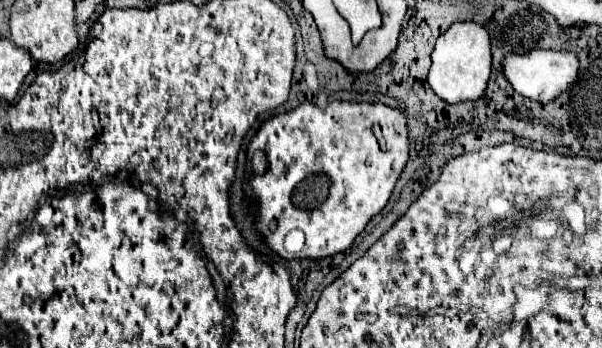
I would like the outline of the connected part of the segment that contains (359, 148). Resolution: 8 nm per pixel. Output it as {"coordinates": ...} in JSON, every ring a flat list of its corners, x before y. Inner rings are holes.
{"coordinates":[[336,100,320,108,312,102,302,102,294,110,276,114,262,122,246,148,246,160,250,160,256,150,266,154,268,168,264,174,252,176,244,182,244,200,256,206,256,214,252,216,254,228,264,236,266,246,284,260,318,260,350,248,368,220,386,206,394,184,408,160,406,116,400,110,388,108,384,104],[292,228,302,230,306,236,304,248,298,254,288,254,284,248,284,236]]}

